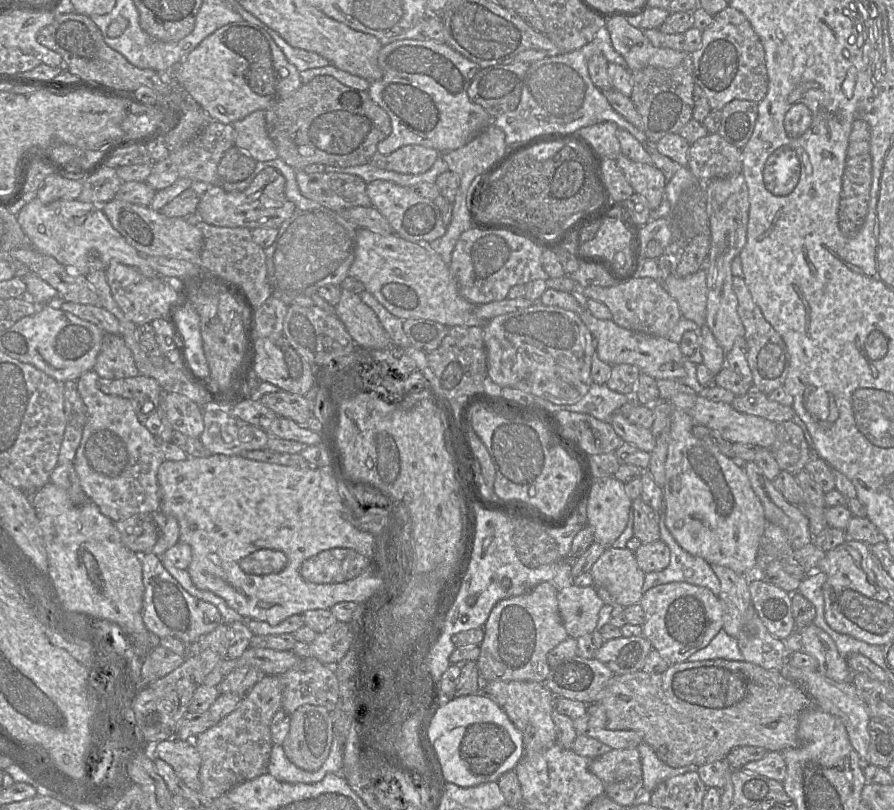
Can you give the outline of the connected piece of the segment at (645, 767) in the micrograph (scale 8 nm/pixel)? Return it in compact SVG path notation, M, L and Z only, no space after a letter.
M640 743L637 747L640 755L643 788L644 791L651 793L659 783L679 774L689 771L696 771L697 766L688 765L679 768L673 768L659 760L653 749L646 743Z

